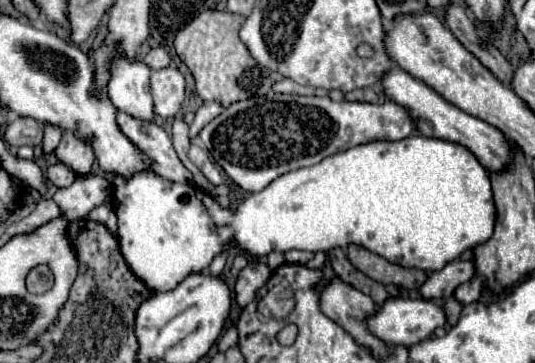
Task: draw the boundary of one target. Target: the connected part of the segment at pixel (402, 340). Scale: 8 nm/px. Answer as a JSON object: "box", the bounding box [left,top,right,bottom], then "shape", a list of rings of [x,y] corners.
{"box":[367,297,445,347],"shape":[[[391,297],[377,309],[377,313],[367,317],[367,327],[375,337],[385,341],[387,345],[393,343],[393,345],[405,345],[405,347],[427,339],[437,327],[443,327],[443,325],[445,325],[443,309],[429,299]]]}

